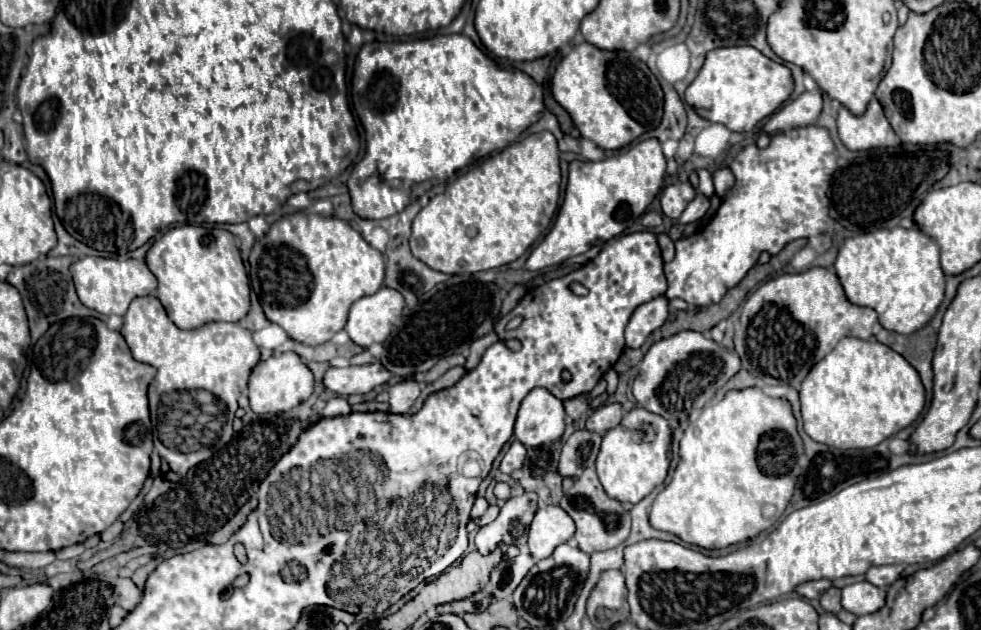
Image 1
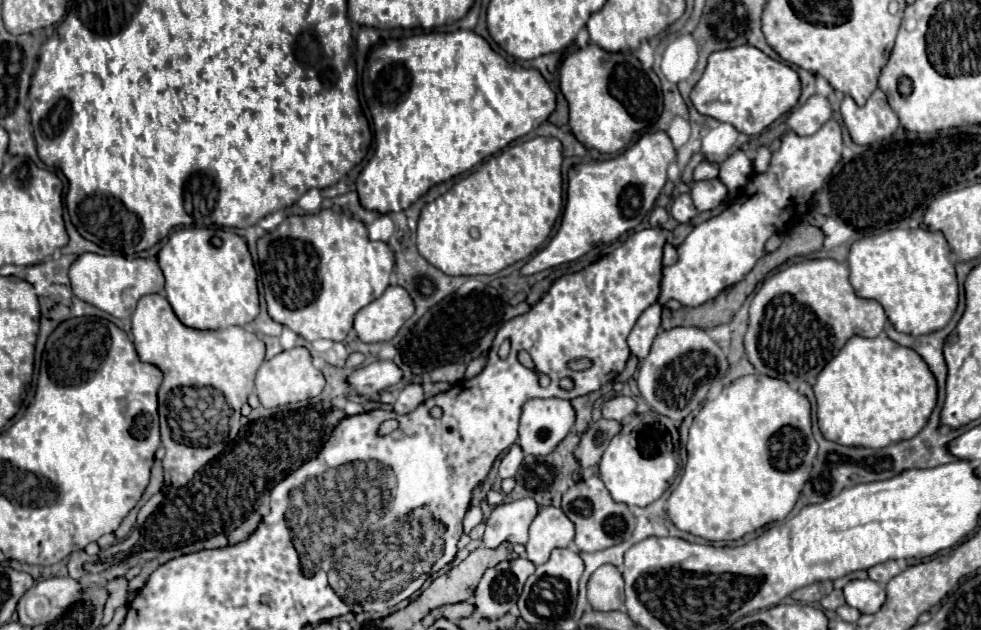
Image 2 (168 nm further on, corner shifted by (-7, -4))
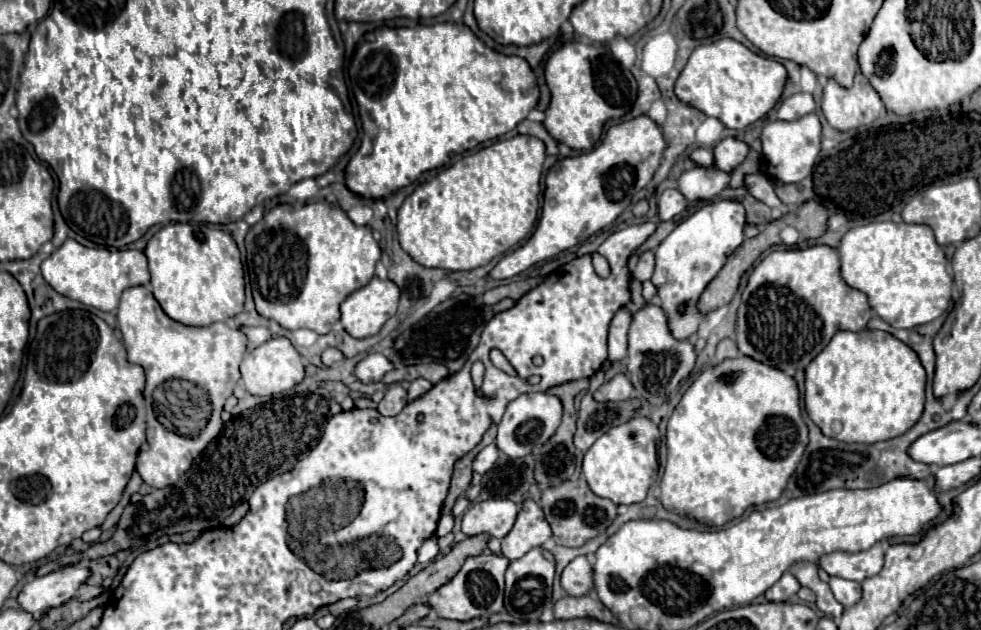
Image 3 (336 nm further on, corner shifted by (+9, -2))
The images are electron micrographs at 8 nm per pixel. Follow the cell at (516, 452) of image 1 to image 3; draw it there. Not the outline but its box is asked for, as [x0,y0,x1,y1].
[472,444,498,474]

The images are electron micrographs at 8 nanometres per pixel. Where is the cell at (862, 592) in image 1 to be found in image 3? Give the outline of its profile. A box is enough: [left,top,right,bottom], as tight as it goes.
[830,578,862,606]

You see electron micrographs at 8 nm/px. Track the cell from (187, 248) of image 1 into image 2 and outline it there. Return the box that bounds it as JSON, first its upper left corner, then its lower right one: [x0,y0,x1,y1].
[158,228,258,330]

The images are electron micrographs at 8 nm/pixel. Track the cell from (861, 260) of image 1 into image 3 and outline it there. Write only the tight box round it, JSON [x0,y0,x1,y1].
[836,222,952,328]

